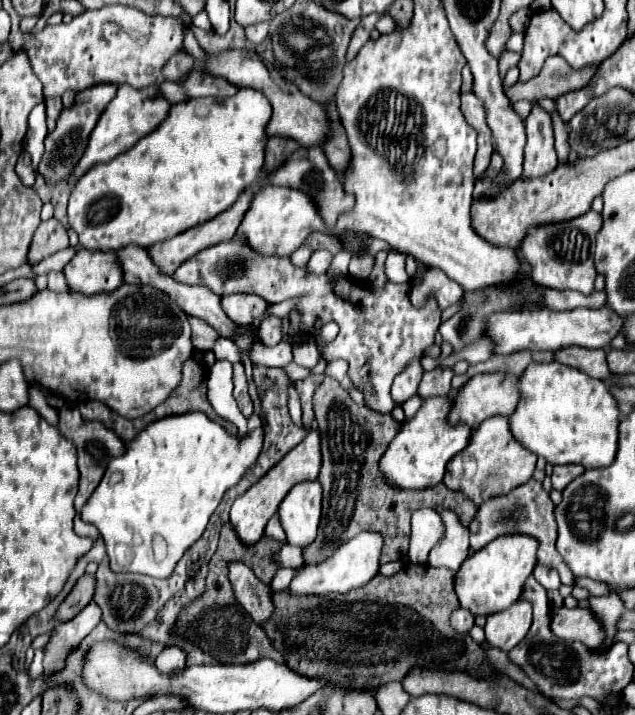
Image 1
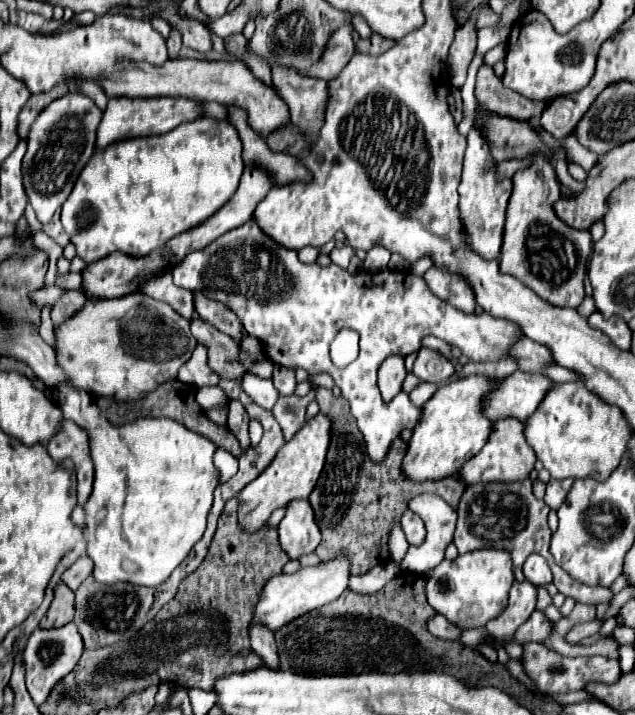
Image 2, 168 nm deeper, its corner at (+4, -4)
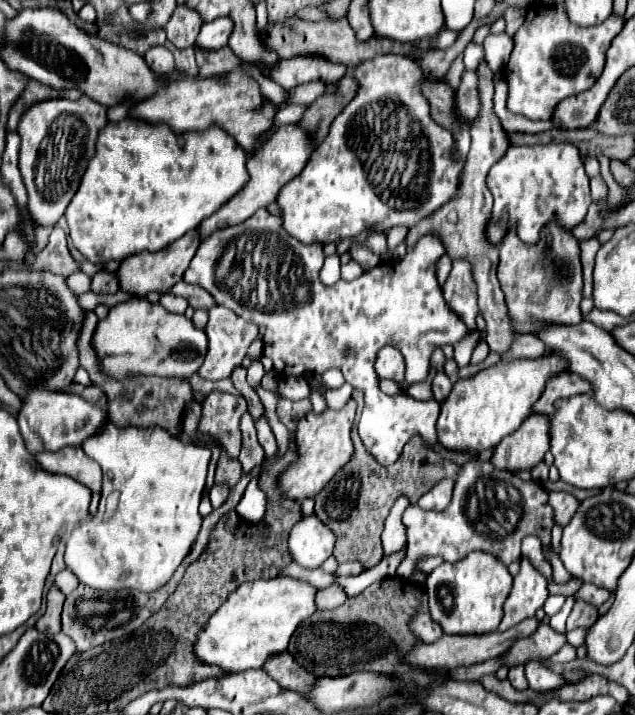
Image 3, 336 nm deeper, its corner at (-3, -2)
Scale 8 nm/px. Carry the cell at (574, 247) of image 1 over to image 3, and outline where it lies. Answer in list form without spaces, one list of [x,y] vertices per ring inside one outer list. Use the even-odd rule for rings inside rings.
[[[547,222],[535,244],[523,242],[517,236],[517,230],[511,228],[499,244],[499,260],[497,278],[501,282],[501,290],[505,292],[505,302],[519,334],[533,332],[537,328],[535,322],[577,324],[583,320],[579,308],[583,300],[581,248],[579,240],[559,222]]]

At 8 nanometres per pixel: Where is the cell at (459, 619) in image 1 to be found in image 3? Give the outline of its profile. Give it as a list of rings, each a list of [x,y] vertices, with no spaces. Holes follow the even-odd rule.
[[[417,614],[411,622],[411,630],[423,640],[423,642],[435,642],[443,636],[443,628],[439,622],[435,622],[429,614]]]

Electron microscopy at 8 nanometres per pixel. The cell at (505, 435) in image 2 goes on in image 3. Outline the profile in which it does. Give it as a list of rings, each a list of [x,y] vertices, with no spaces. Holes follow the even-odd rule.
[[[531,414],[507,438],[503,438],[491,456],[491,464],[499,470],[531,470],[549,450],[549,418]]]

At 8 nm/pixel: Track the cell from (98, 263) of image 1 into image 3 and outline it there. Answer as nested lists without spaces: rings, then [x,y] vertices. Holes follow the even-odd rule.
[[[191,230],[189,234],[185,234],[185,238],[179,238],[177,242],[173,242],[173,246],[167,246],[165,250],[161,250],[161,254],[133,254],[133,256],[125,258],[115,272],[115,276],[119,280],[119,288],[131,296],[147,296],[149,292],[169,290],[175,282],[181,280],[191,258],[195,256],[199,244],[201,244],[199,232]]]

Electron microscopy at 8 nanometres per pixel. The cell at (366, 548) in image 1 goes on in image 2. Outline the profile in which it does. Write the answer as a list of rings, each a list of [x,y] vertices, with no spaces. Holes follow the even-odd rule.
[[[338,556],[330,562],[322,562],[320,566],[302,568],[296,574],[272,576],[266,582],[266,586],[262,588],[258,602],[254,604],[252,624],[262,624],[270,632],[278,632],[284,624],[292,622],[294,618],[302,616],[306,612],[312,612],[312,610],[316,610],[328,602],[334,602],[346,590],[348,576],[350,576],[350,568],[348,568],[346,556]]]

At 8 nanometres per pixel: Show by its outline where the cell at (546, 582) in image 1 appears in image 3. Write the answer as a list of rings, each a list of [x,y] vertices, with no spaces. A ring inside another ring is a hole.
[[[529,536],[525,538],[523,542],[523,556],[529,558],[529,562],[535,564],[537,570],[541,570],[541,574],[545,578],[551,578],[551,564],[547,562],[547,558],[543,556],[543,546],[541,546],[541,540],[537,536]]]

